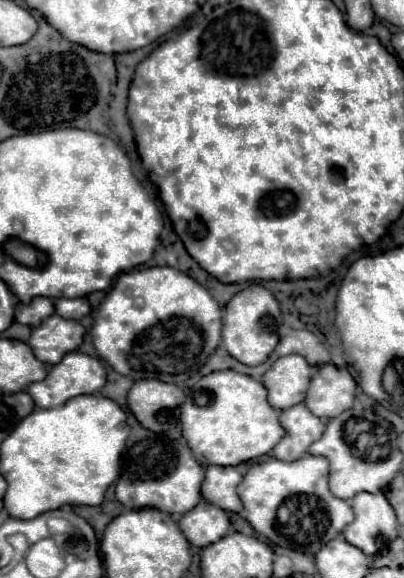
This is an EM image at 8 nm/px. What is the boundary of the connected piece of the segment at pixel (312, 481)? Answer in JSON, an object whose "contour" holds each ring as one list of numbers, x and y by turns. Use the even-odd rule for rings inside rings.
{"contour":[[305,454,303,458,299,458,295,462,269,460,269,462,263,462,263,464,253,464,247,470,243,482,237,488,239,498,243,500,243,506,245,506,245,514,243,516,249,520,249,524,253,526,253,530,257,534,263,534,269,542,273,542,277,546,289,546,289,542,275,530,277,508,281,506,281,502,287,496,293,496,293,494,311,494,311,496,317,496,317,498,321,498,325,502,325,508,329,512,329,530,325,532,325,536,323,536,323,540,319,544,311,544,309,546,311,550,317,550,323,542,335,538,353,520,353,512,351,512,349,502,341,500,341,498,335,498,329,492,327,478,329,478,329,464,327,464,327,460,323,460,321,456,311,456,311,454]]}

